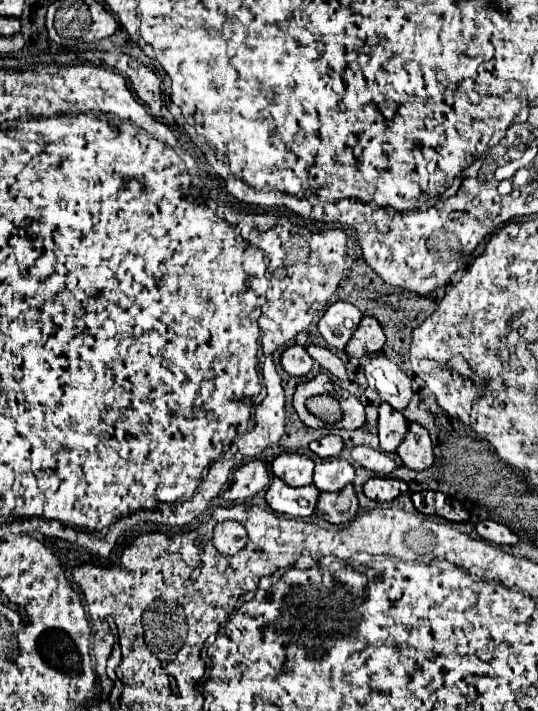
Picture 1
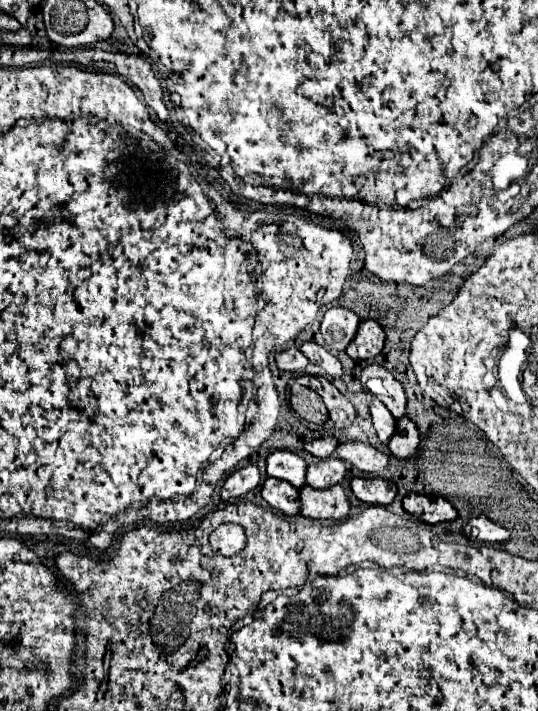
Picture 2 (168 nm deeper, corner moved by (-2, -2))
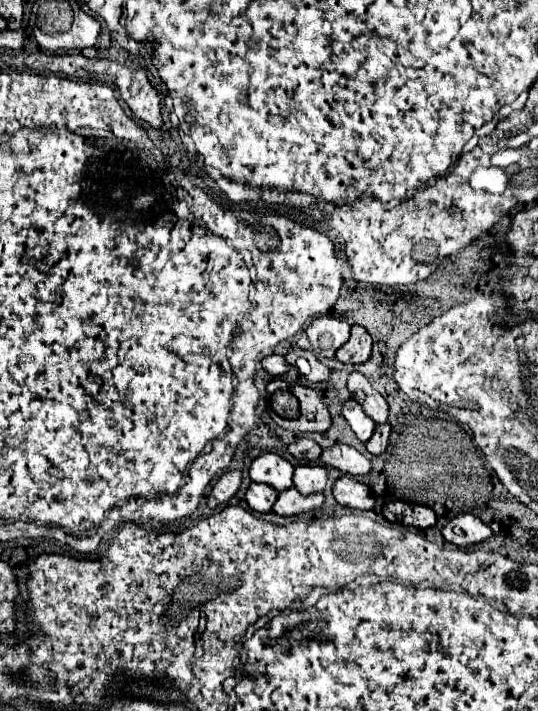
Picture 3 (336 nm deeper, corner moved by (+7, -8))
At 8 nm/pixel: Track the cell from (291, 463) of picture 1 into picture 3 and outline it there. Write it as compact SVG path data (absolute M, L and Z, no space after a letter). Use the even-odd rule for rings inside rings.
M265 452L251 462L249 478L253 482L269 484L277 492L287 490L293 486L293 466L285 458Z

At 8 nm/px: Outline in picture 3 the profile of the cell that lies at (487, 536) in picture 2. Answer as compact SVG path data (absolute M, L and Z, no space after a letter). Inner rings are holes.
M457 514L441 528L441 534L455 546L471 546L487 540L491 536L491 528L473 514ZM455 526L461 530L461 534L455 534Z

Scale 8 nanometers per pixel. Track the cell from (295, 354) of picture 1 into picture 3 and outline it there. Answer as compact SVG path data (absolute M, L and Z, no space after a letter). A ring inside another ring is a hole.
M275 354L263 358L263 360L261 360L261 366L263 366L263 370L265 370L269 376L273 376L273 378L283 376L283 374L289 370L285 356L275 356Z

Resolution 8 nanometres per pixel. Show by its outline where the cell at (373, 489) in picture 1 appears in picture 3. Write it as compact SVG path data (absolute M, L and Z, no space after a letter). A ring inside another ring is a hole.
M343 476L335 482L333 496L341 506L355 508L355 510L371 510L375 504L371 490L365 484L357 482L355 478L349 478L349 476Z

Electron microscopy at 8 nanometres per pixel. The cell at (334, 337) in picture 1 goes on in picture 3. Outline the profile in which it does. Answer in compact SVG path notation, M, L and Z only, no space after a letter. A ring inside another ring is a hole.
M325 316L325 318L315 318L305 332L311 342L311 350L317 356L333 358L337 348L341 348L347 342L349 330L351 326L347 322Z

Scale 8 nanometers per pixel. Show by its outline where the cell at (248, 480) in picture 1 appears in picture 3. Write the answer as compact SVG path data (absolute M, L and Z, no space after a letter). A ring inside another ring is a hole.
M229 470L225 472L213 486L211 490L211 496L208 497L207 505L211 509L215 509L218 504L225 504L229 502L235 492L239 490L241 486L241 472L239 470ZM217 500L217 501L216 501Z

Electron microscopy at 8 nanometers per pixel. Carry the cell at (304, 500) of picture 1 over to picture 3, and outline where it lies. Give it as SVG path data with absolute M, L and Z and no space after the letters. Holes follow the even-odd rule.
M251 482L251 486L245 492L245 500L255 512L271 512L271 506L275 504L275 494L277 490L271 490L271 486Z

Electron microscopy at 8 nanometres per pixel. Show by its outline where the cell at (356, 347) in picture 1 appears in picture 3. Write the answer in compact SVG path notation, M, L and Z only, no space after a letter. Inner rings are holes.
M351 326L351 338L337 350L335 358L343 364L363 364L371 356L371 336L363 326Z

